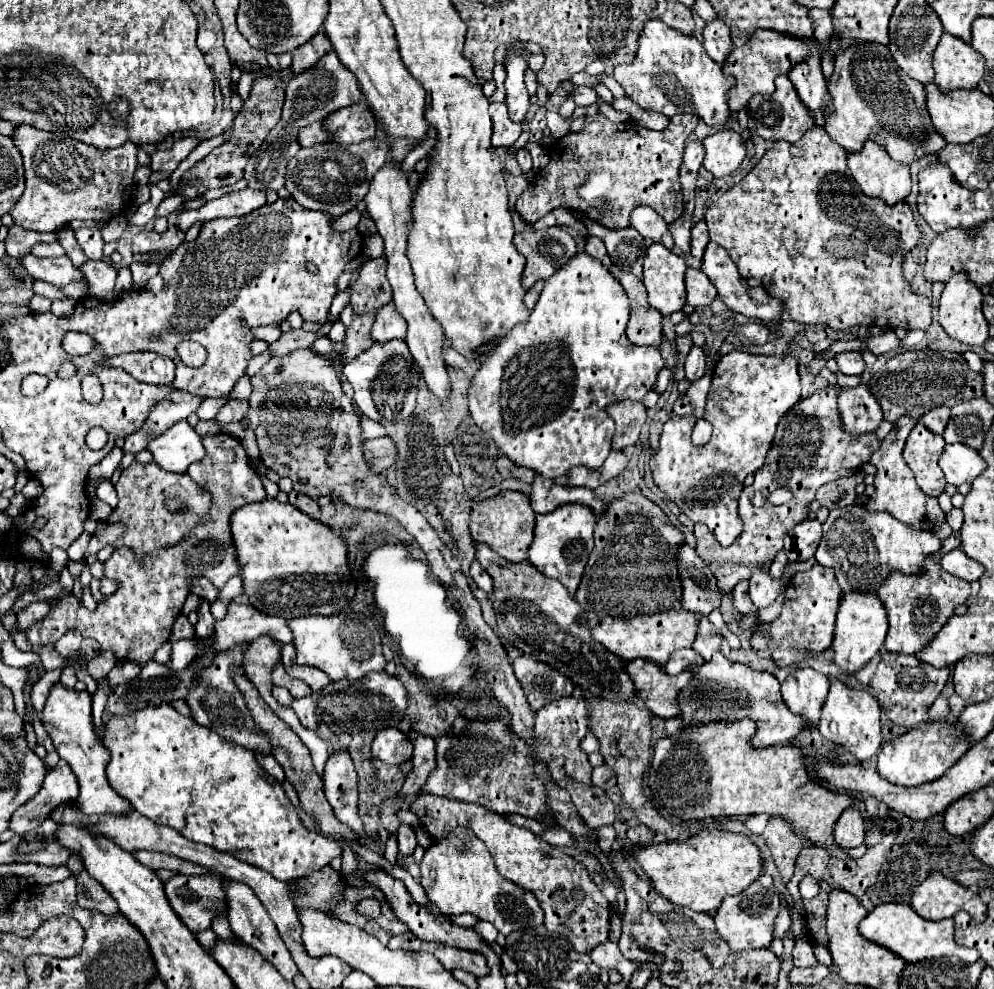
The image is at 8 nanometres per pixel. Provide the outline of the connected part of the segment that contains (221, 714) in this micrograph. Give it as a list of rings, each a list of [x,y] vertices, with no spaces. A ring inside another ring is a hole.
[[[242,642],[242,644],[236,644],[236,646],[228,648],[226,652],[222,652],[214,660],[212,668],[208,668],[200,674],[198,686],[190,688],[186,704],[190,706],[192,718],[198,724],[202,724],[206,728],[212,728],[218,736],[222,736],[222,738],[226,738],[234,744],[240,744],[240,746],[244,746],[252,752],[260,752],[262,756],[270,756],[272,754],[270,738],[258,724],[254,724],[254,718],[252,718],[252,712],[246,706],[244,694],[234,684],[234,674],[244,670],[244,652],[246,652],[248,646],[250,646],[250,642]]]

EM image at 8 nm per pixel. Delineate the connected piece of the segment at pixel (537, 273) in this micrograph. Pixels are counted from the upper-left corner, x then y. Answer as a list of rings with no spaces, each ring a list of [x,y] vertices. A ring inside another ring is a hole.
[[[558,226],[546,230],[518,232],[514,236],[514,244],[518,252],[526,256],[526,268],[522,272],[522,286],[526,290],[536,280],[550,278],[576,254],[574,238]]]

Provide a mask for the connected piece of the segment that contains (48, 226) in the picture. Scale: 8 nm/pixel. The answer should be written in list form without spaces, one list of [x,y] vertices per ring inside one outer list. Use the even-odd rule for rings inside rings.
[[[28,124],[16,126],[12,140],[24,158],[26,170],[26,190],[16,208],[12,208],[18,226],[34,232],[54,232],[72,220],[108,222],[130,204],[136,190],[136,144],[126,142],[112,152],[100,152],[70,136],[56,136],[56,132],[38,130]]]

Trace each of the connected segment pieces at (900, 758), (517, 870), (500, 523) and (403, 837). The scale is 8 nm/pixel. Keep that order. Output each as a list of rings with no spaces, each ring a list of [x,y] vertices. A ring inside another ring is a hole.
[[[954,716],[944,720],[926,720],[918,728],[912,728],[910,732],[882,746],[878,754],[878,774],[890,784],[898,786],[922,786],[926,782],[934,782],[972,748],[972,742],[974,740],[970,734],[958,724],[958,718]]]
[[[418,794],[410,810],[418,816],[420,826],[428,830],[432,840],[446,838],[456,826],[474,830],[474,834],[488,846],[490,854],[494,856],[498,872],[524,890],[534,892],[544,910],[544,926],[548,932],[566,936],[578,952],[590,952],[594,946],[608,940],[608,900],[592,882],[584,864],[574,860],[570,854],[556,850],[528,828],[516,826],[504,816],[484,806],[480,808],[478,804],[450,800],[434,794]]]
[[[504,490],[494,498],[486,498],[480,504],[472,506],[470,516],[470,534],[474,542],[490,544],[502,558],[510,562],[522,562],[528,558],[528,546],[534,538],[534,516],[536,512],[530,506],[530,496],[524,492]]]
[[[402,824],[398,830],[398,848],[400,848],[400,856],[410,856],[416,848],[412,846],[412,828],[406,824]]]

